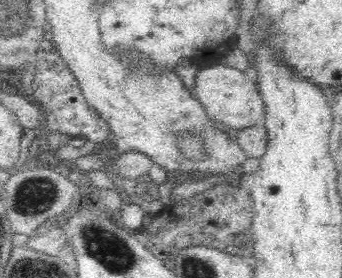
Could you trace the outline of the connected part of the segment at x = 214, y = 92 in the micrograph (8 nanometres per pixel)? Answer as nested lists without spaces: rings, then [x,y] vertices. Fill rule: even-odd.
[[[215,59],[205,63],[205,67],[197,71],[193,91],[209,117],[231,132],[260,124],[265,102],[261,92],[255,87],[250,72],[238,71]]]

